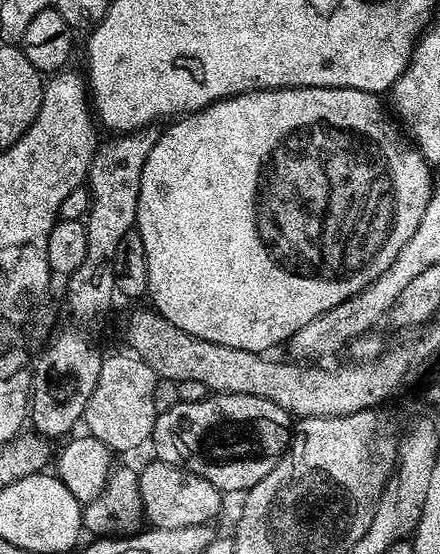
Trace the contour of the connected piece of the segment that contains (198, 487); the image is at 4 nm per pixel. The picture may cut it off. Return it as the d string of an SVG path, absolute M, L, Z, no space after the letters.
M160 460L152 461L139 474L141 499L148 525L159 528L187 528L212 523L212 518L221 510L222 490L215 488L211 480L203 480L203 476L192 474L190 470L183 470L180 466L171 466Z

